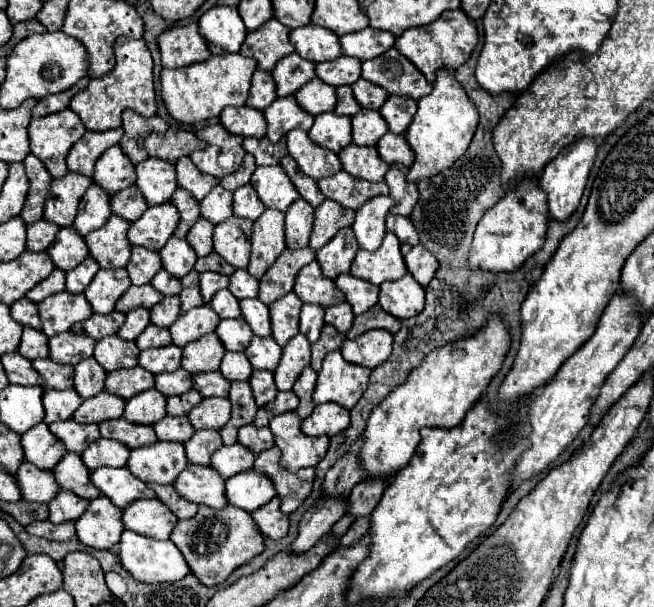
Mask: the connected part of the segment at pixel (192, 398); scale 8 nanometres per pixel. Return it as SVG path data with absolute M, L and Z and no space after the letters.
M189 390L179 396L169 396L167 398L167 414L171 416L183 416L189 414L193 406L197 406L203 400L203 396L197 390Z

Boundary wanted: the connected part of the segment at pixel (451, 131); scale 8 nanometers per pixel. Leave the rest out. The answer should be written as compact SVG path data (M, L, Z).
M441 68L437 72L437 80L433 84L431 94L427 94L419 100L417 114L415 114L409 130L405 132L405 138L415 152L415 162L409 168L407 180L419 182L423 178L431 178L431 176L447 170L469 148L477 124L479 124L479 114L477 114L475 104L467 98L463 86L455 80L455 76L449 70Z

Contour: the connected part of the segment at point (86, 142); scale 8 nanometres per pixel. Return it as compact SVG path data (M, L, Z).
M123 128L107 130L107 132L93 132L87 130L85 136L71 148L67 156L67 166L73 172L79 172L83 176L93 176L95 162L99 156L109 148L115 146L123 136Z

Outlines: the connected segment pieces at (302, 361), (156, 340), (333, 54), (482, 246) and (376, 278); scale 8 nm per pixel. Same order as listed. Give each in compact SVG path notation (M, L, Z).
M303 334L293 336L287 346L283 348L281 362L277 366L275 374L275 384L279 390L291 390L295 380L299 378L301 370L309 364L311 360L311 344Z
M149 324L145 328L145 332L135 340L139 350L147 350L147 348L161 348L171 344L171 334L167 328L159 328L155 324Z
M307 24L291 30L291 44L295 46L301 58L307 58L313 62L335 60L341 54L341 44L335 32L315 24Z
M521 180L479 220L469 256L471 270L515 272L533 252L543 246L547 226L547 194L543 194L543 188L539 188L537 180Z
M391 232L385 234L383 244L375 252L363 252L359 250L351 274L357 278L363 278L371 284L383 284L387 280L399 280L407 274L405 260L401 256L401 244L399 238Z

